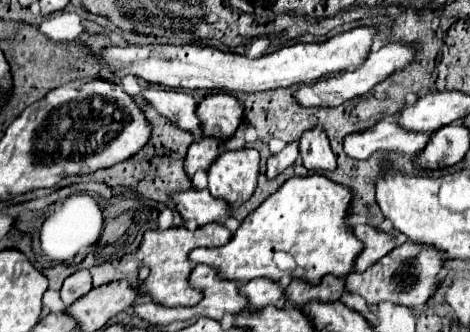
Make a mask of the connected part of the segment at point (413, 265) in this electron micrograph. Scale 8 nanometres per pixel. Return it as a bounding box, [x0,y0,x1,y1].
[346,242,444,306]

